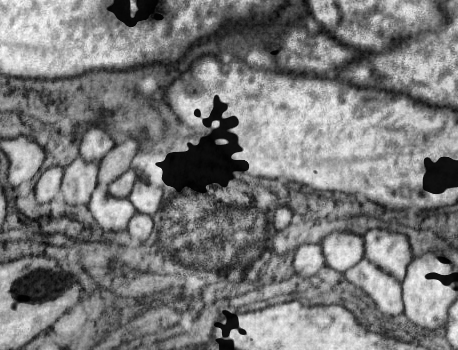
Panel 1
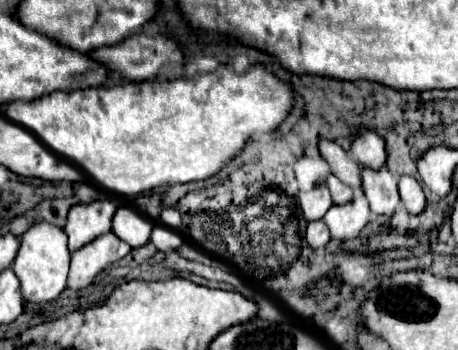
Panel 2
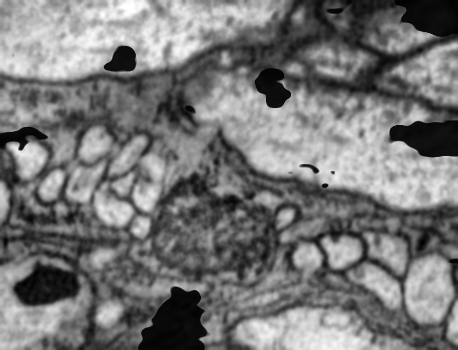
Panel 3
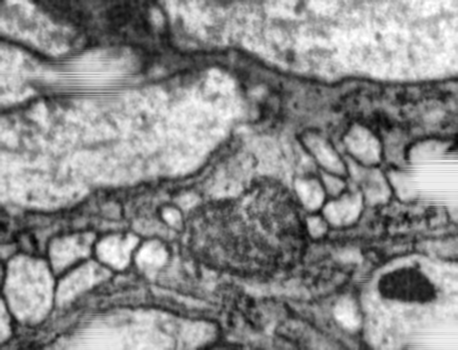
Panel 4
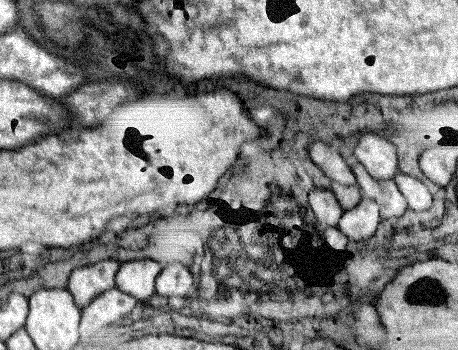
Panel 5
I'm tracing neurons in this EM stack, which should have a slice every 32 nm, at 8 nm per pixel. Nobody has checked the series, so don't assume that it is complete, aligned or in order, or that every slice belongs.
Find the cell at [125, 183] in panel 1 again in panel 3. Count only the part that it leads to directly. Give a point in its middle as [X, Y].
[121, 186]

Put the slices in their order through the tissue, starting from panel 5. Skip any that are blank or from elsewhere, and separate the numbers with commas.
5, 4, 3, 2, 1

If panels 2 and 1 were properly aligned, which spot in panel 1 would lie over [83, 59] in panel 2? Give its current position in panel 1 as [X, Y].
[382, 62]

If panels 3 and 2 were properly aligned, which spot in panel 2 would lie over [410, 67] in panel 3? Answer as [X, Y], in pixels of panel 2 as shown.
[55, 62]

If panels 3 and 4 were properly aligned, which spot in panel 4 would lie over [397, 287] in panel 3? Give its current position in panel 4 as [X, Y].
[60, 287]

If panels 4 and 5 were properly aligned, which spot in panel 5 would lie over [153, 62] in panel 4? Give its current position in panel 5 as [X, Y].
[161, 89]

